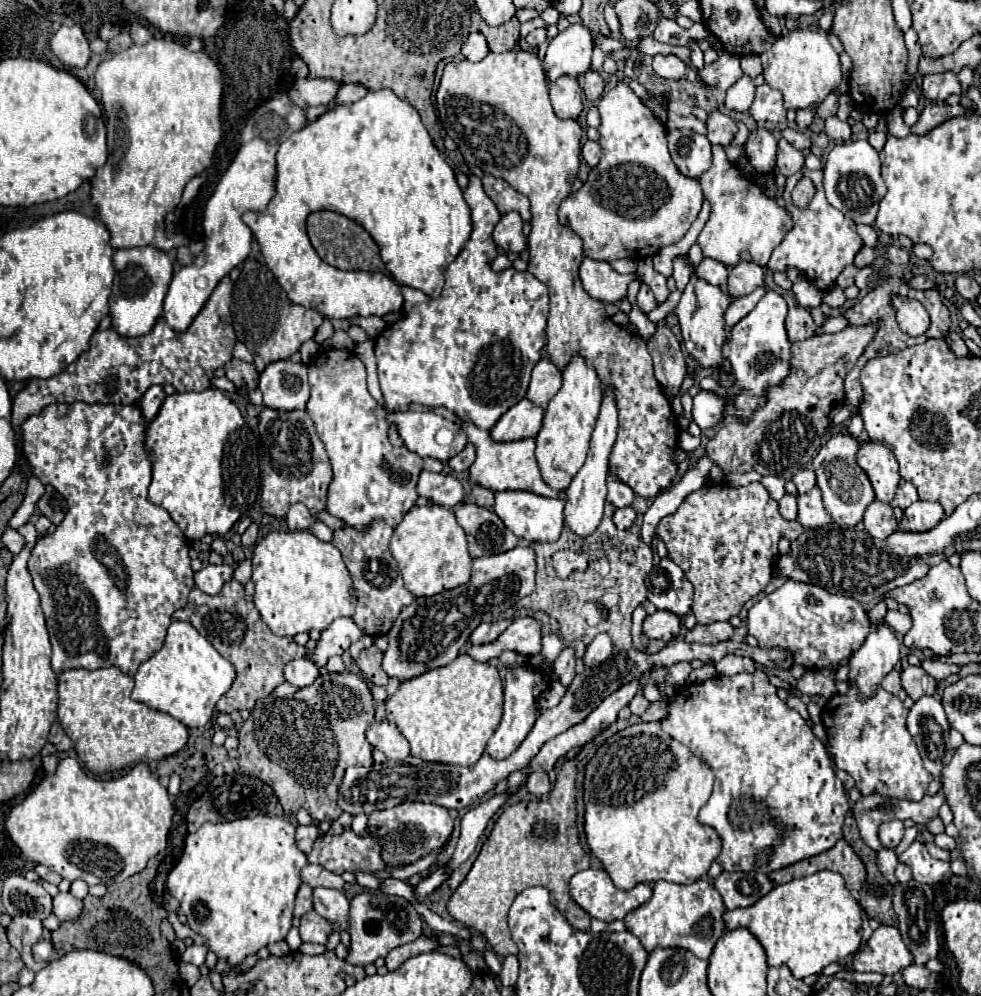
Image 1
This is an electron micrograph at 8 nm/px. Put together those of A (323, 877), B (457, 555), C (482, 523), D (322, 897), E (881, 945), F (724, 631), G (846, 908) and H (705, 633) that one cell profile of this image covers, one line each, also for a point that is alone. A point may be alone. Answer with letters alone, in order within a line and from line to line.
A
B
C
D
E
F H
G

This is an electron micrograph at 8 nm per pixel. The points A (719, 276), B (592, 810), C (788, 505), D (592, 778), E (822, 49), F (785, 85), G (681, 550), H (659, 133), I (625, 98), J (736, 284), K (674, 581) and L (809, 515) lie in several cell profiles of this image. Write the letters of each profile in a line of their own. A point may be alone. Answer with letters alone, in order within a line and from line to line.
A
B D
C
E F
G
H I
J
K
L

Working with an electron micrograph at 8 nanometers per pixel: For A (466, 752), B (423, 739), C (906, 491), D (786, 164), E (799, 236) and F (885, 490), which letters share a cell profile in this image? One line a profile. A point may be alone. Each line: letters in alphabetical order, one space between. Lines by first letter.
A B
C
D
E
F

